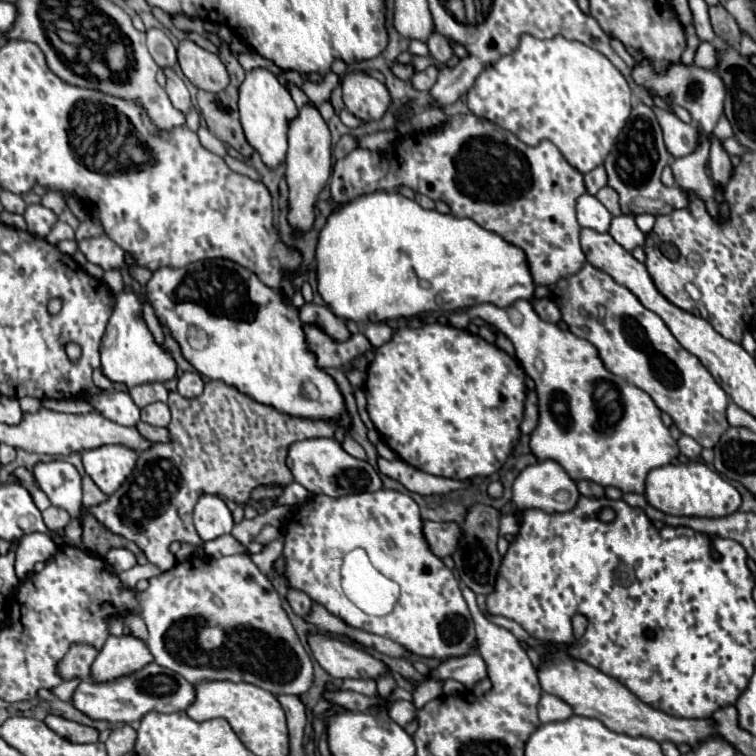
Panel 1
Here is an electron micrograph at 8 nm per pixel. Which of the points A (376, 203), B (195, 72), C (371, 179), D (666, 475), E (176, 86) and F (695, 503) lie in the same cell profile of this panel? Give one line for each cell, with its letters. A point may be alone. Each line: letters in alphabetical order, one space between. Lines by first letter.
A
B
C
D F
E

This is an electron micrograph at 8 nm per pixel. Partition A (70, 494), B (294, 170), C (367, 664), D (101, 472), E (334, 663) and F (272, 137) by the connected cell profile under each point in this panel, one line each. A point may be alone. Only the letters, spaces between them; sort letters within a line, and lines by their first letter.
A
B
C E
D
F

